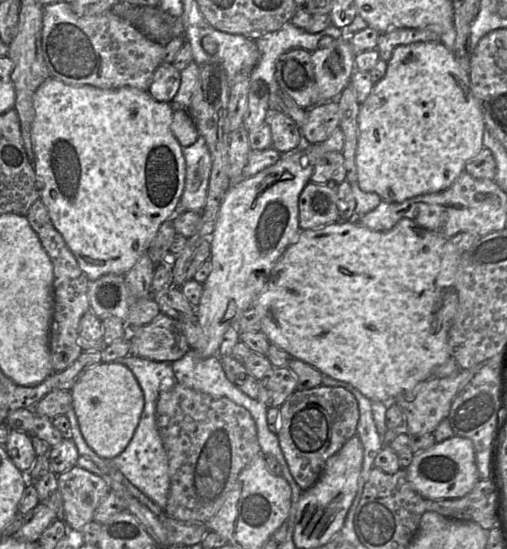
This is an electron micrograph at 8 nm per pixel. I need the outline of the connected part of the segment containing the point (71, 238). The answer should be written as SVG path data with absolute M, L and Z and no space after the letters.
M49 77L36 90L33 106L34 119L31 135L35 153L34 171L39 183L39 199L46 206L53 225L64 238L66 245L90 281L105 274L124 274L138 257L147 251L161 224L172 217L184 191L185 159L183 147L171 130L173 110L170 103L156 101L148 91L130 87L102 89L90 85L75 86Z

